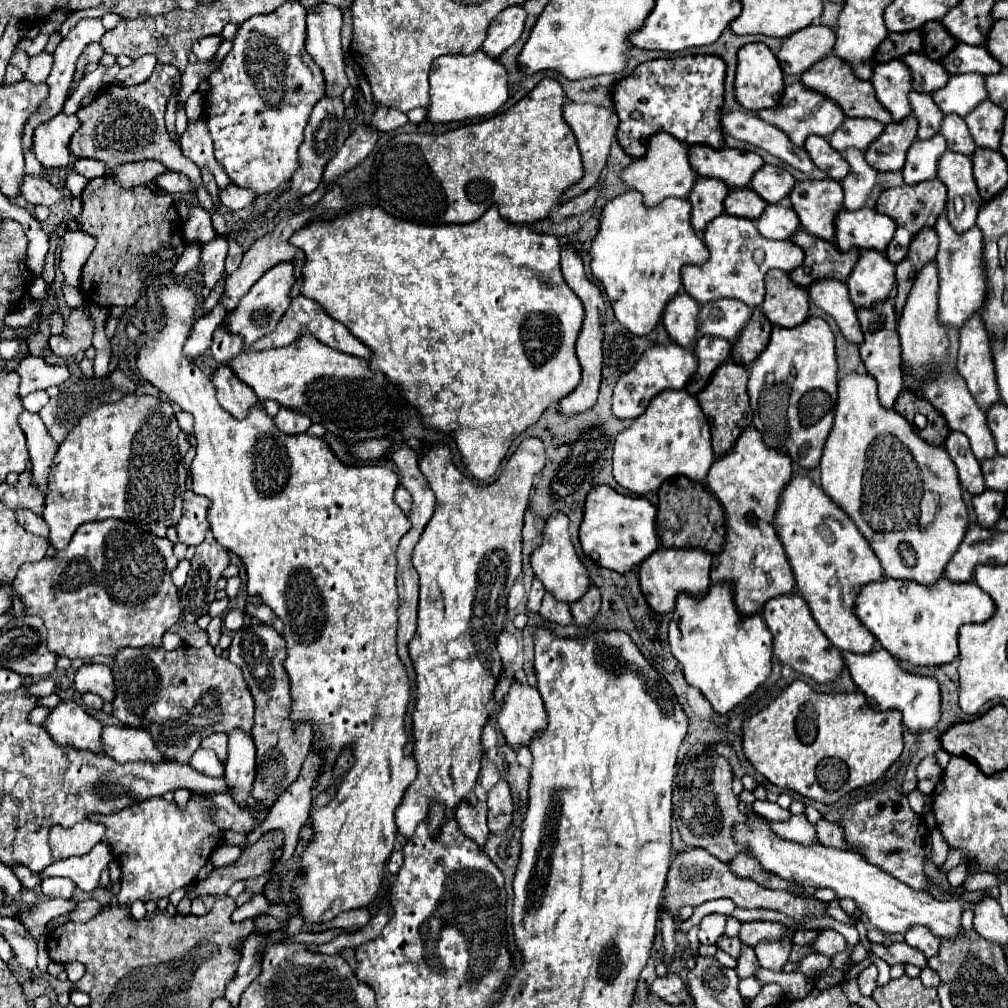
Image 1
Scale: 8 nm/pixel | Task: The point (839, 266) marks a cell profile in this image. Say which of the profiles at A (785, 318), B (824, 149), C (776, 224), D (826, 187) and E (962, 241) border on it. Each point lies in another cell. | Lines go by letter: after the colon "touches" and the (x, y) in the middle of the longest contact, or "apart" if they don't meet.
A: touches (795, 283)
B: apart
C: touches (794, 232)
D: touches (816, 235)
E: apart

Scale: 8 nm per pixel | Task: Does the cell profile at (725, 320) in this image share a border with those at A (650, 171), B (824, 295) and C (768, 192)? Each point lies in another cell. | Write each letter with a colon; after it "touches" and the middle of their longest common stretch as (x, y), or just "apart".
A: apart
B: apart
C: apart

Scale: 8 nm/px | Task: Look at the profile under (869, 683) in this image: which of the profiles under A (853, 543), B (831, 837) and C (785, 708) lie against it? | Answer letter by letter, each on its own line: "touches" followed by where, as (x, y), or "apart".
A: touches (860, 653)
B: apart
C: touches (881, 710)

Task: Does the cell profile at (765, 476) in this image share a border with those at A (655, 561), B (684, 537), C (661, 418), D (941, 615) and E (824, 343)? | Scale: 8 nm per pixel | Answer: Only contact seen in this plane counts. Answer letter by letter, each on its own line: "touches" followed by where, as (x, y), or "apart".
A: touches (710, 569)
B: touches (723, 512)
C: touches (708, 468)
D: apart
E: touches (769, 445)

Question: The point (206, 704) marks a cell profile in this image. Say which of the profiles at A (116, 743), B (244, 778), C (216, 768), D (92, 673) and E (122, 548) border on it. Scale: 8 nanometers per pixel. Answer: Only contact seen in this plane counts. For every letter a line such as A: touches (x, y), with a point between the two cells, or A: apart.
A: touches (148, 733)
B: touches (240, 729)
C: touches (192, 754)
D: touches (114, 684)
E: touches (138, 647)

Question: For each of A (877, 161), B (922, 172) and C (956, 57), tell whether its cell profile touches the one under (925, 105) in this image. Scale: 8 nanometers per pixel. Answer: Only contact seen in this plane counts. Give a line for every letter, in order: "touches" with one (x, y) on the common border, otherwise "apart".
A: touches (917, 124)
B: touches (927, 138)
C: apart

